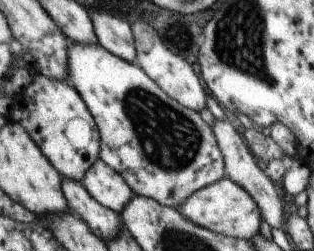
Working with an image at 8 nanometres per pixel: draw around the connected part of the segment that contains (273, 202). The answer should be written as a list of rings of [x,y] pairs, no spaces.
[[[215,119],[211,127],[224,159],[225,177],[232,180],[234,184],[238,184],[238,187],[243,189],[255,201],[259,208],[259,214],[264,217],[265,222],[270,227],[277,227],[285,231],[284,219],[288,211],[288,205],[278,199],[274,184],[264,174],[264,170],[260,170],[260,167],[256,166],[256,157],[250,153],[245,141],[242,141],[243,137],[240,137],[234,127],[225,119]]]

